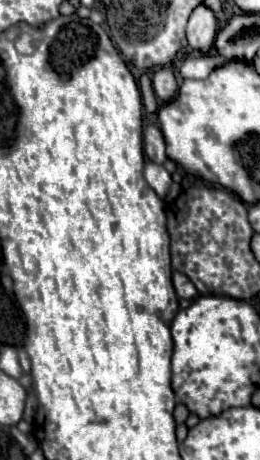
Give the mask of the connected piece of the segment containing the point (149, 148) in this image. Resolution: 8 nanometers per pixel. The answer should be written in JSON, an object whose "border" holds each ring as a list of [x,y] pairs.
{"border":[[[148,125],[144,129],[144,151],[150,161],[154,163],[166,163],[166,143],[162,139],[162,133],[156,125]]]}

